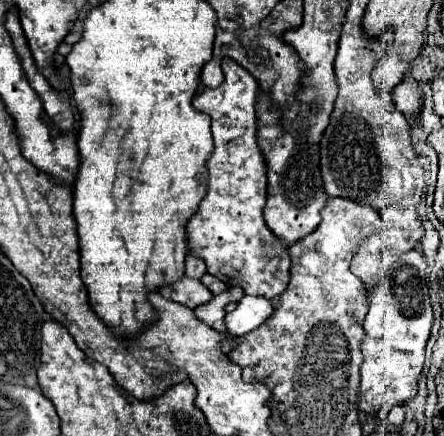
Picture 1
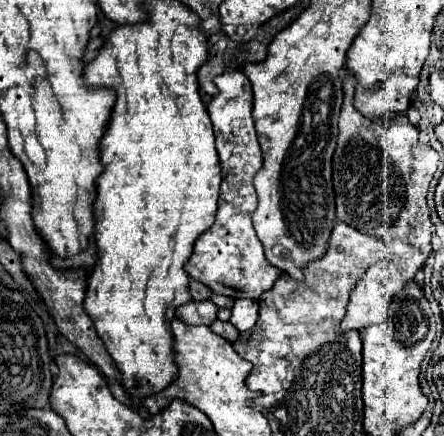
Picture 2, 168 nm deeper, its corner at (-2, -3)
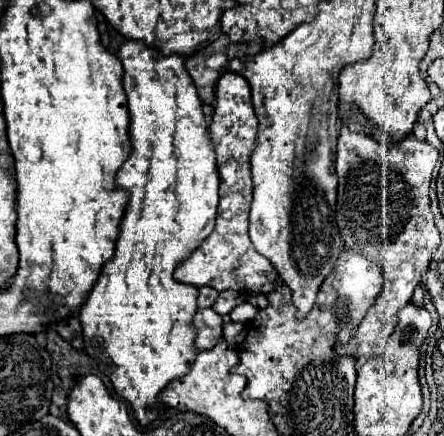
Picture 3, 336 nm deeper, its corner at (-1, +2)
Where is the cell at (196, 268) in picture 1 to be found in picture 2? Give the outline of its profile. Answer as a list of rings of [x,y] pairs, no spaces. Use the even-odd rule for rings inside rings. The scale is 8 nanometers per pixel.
[[[191,279],[191,283],[189,283],[189,293],[191,293],[191,297],[197,301],[197,299],[207,299],[207,297],[211,295],[211,289],[209,289],[207,285]]]

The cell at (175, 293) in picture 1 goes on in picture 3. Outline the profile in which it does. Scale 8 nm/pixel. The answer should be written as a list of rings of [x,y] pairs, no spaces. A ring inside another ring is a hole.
[[[198,310],[194,316],[194,326],[196,326],[196,348],[198,350],[208,350],[210,346],[216,346],[222,340],[222,318],[212,310]]]

